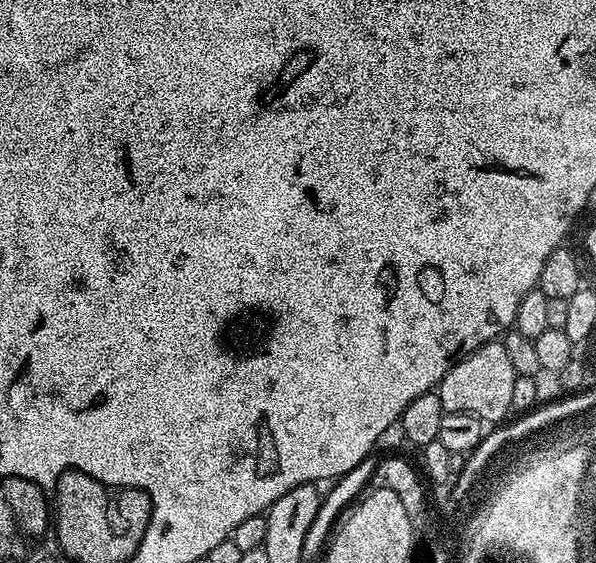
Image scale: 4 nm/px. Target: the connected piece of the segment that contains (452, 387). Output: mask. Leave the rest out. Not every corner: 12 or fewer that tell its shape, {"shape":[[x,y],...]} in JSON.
{"shape":[[503,342],[453,363],[445,412],[507,420],[516,377]]}

